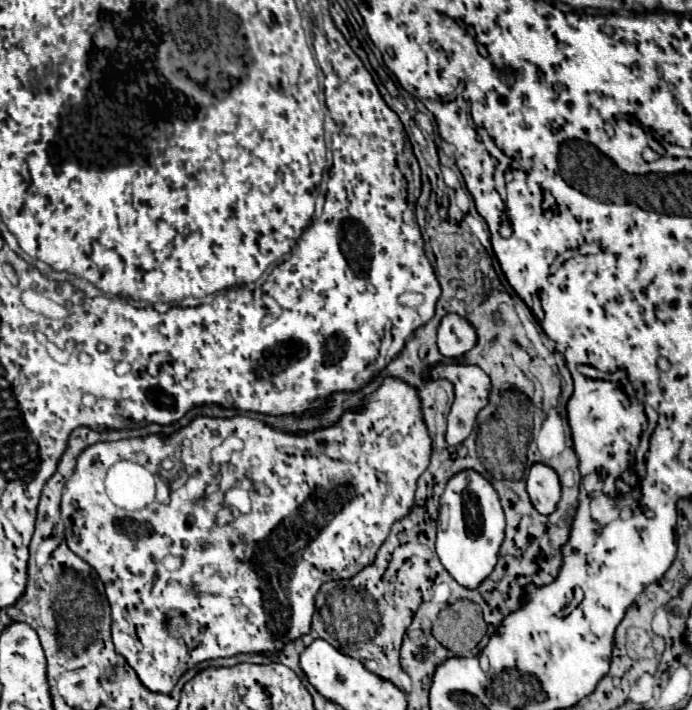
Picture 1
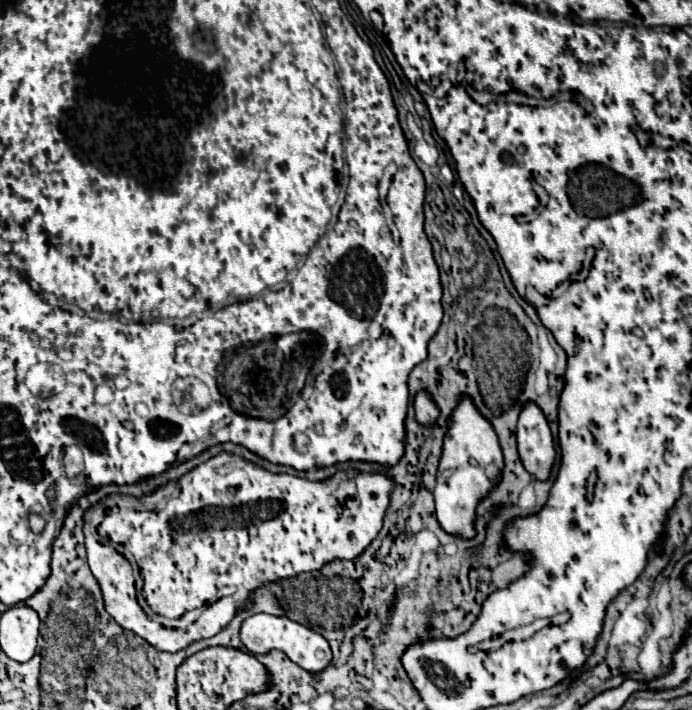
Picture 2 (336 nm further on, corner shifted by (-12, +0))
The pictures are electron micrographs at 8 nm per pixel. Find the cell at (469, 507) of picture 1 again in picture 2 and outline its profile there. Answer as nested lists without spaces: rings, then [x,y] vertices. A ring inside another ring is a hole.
[[[462,396],[460,404],[456,404],[456,408],[452,410],[452,420],[448,422],[448,432],[444,434],[444,448],[436,474],[434,500],[438,522],[446,532],[462,538],[472,538],[476,534],[476,504],[496,486],[504,468],[498,436],[488,420],[480,420],[484,420],[484,416],[480,416],[480,410],[472,404],[472,400],[468,400],[468,396]]]

